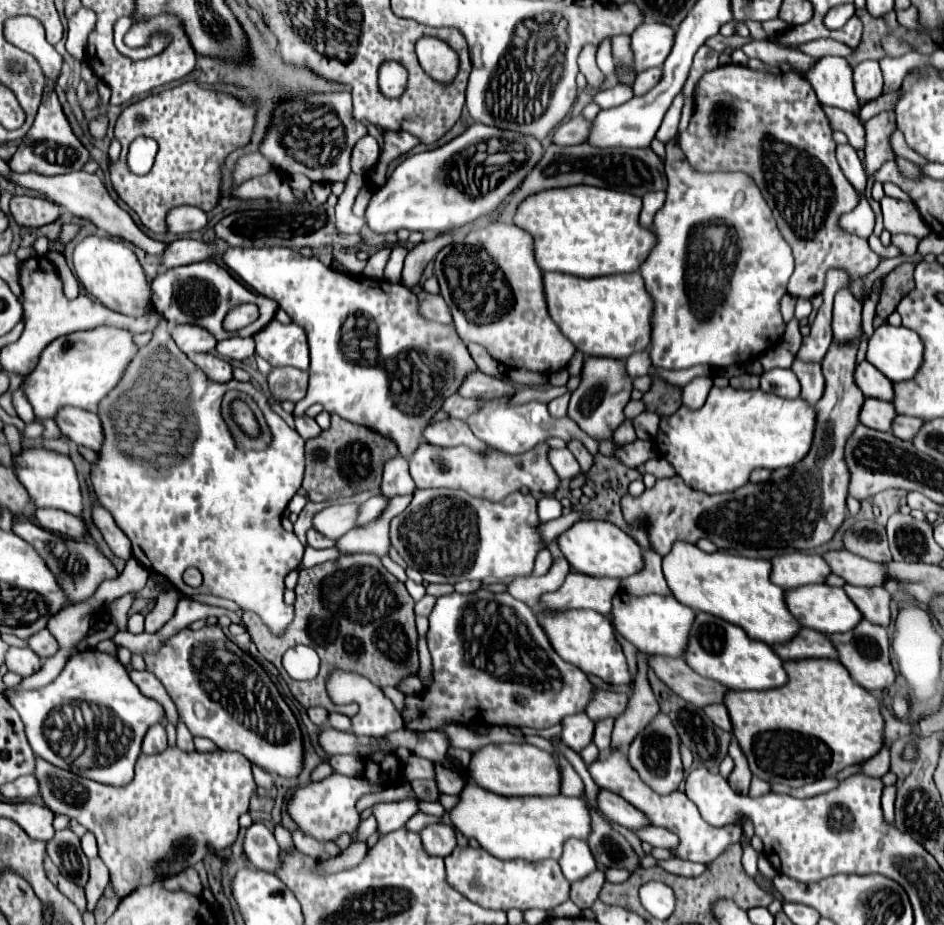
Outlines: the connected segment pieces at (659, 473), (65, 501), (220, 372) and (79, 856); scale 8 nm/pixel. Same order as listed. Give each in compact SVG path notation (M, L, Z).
M650 459L642 467L638 467L638 471L640 473L652 473L656 479L664 479L664 477L674 477L676 475L676 469L666 459Z
M24 449L18 457L14 457L16 465L16 475L20 483L26 487L30 499L38 507L48 507L48 509L62 509L72 515L82 515L84 505L82 505L82 493L80 493L80 481L76 467L68 455L60 455L48 449Z
M200 353L200 355L194 355L194 365L198 369L202 369L206 373L206 377L210 381L216 381L216 383L226 383L226 381L232 381L232 367L228 361L216 357L216 355L208 355L208 353Z
M70 829L56 831L54 841L46 843L46 851L48 851L52 863L60 869L60 873L68 881L72 881L80 887L84 887L88 883L88 879L90 879L88 857L80 849L80 839Z

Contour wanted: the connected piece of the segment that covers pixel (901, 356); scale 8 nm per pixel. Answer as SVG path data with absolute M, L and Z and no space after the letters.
M884 323L870 337L866 359L892 383L910 381L922 367L924 345L916 331Z

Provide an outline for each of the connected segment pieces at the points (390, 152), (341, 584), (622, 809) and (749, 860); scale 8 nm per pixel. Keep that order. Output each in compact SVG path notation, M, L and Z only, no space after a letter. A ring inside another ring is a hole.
M405 130L386 131L383 134L384 149L376 163L376 167L370 171L370 179L374 181L376 187L380 187L387 177L384 177L384 171L387 171L389 163L398 156L407 153L420 142L416 137Z
M344 555L338 561L326 561L310 569L302 569L296 583L296 617L288 633L274 639L264 623L244 613L242 621L258 647L258 651L276 665L294 697L304 705L322 705L330 711L354 717L358 703L336 705L326 691L332 669L352 671L370 679L376 687L398 687L400 681L418 673L418 635L414 623L414 599L394 575L390 575L378 555ZM292 645L308 645L320 655L320 673L310 681L294 681L282 667L282 651Z
M602 789L598 795L598 807L604 811L604 815L616 823L620 823L622 827L636 831L636 829L644 829L644 825L650 825L650 821L646 821L646 815L638 809L634 809L632 805L628 805L628 801L624 801L620 795Z
M742 839L742 847L744 847L744 855L742 855L742 865L744 865L744 871L746 871L746 875L748 877L756 877L756 873L758 873L758 867L756 867L756 861L758 861L758 853L750 847L750 845L746 845L746 841Z

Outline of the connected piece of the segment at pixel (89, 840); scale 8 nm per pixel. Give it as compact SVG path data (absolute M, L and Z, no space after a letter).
M86 833L84 837L82 837L82 849L84 849L84 853L90 857L90 859L94 859L94 857L98 857L98 849L96 849L96 839L94 839L94 835L92 833Z

